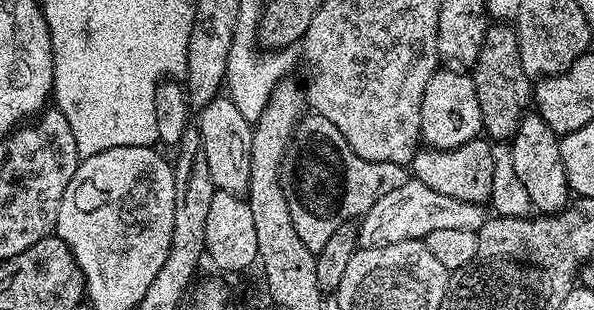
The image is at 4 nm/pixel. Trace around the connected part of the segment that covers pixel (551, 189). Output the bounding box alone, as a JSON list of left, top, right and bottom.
[511,112,571,214]

